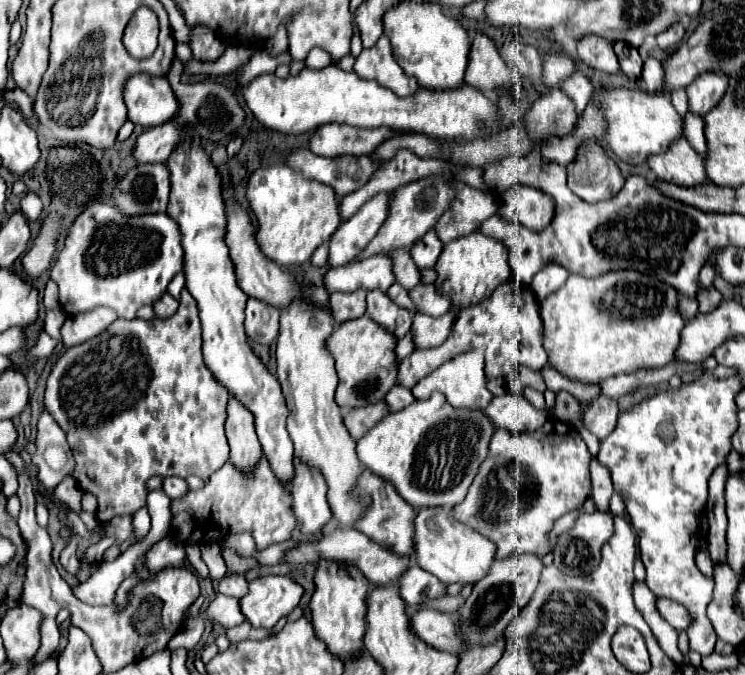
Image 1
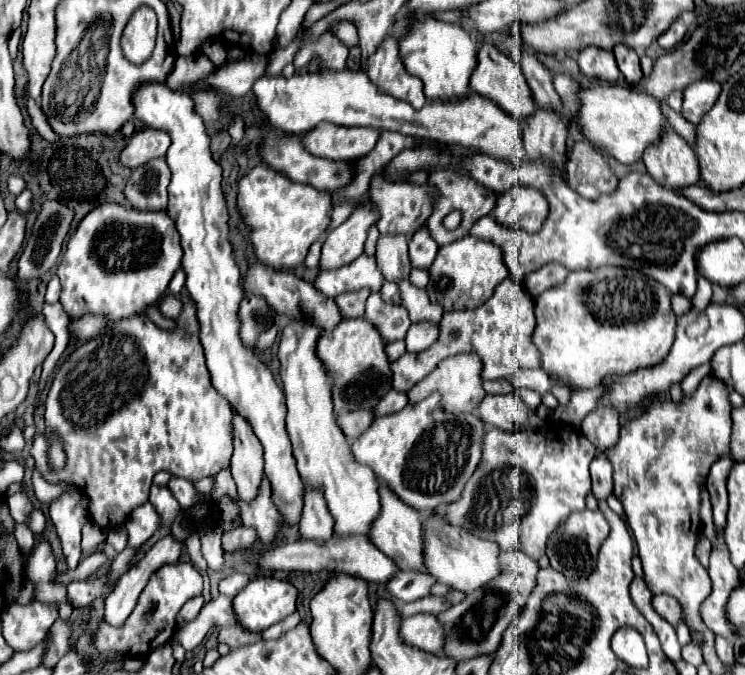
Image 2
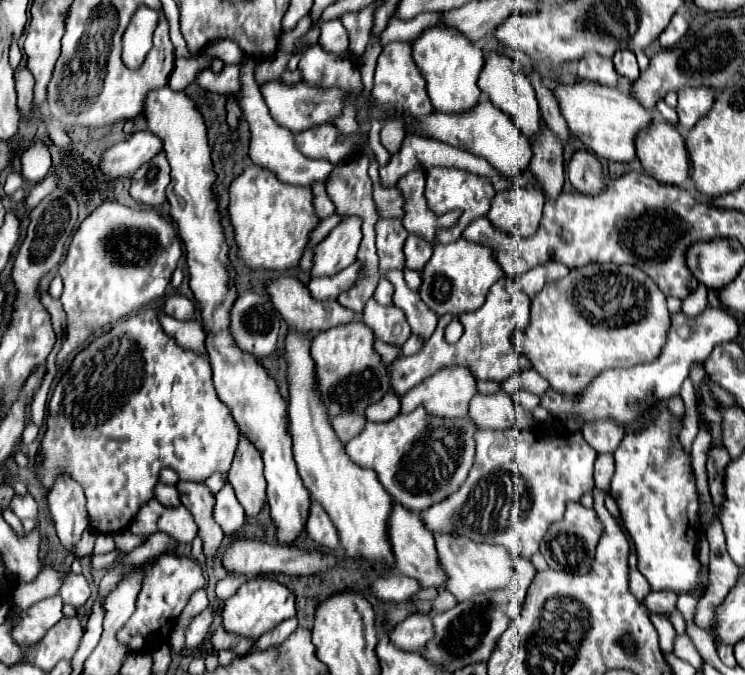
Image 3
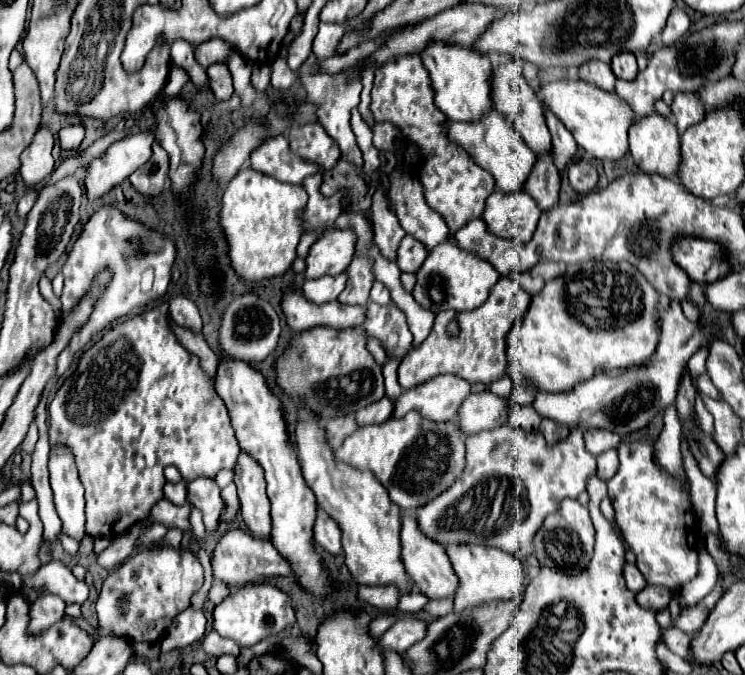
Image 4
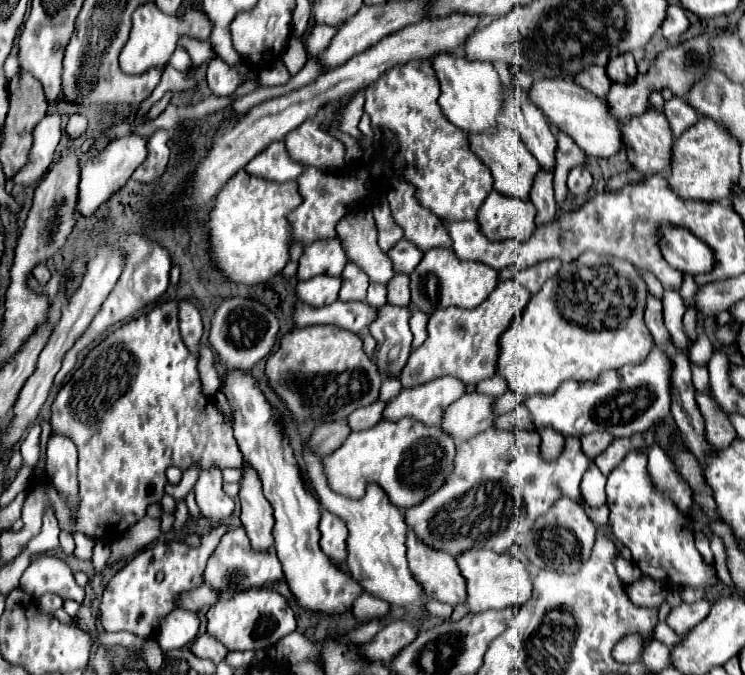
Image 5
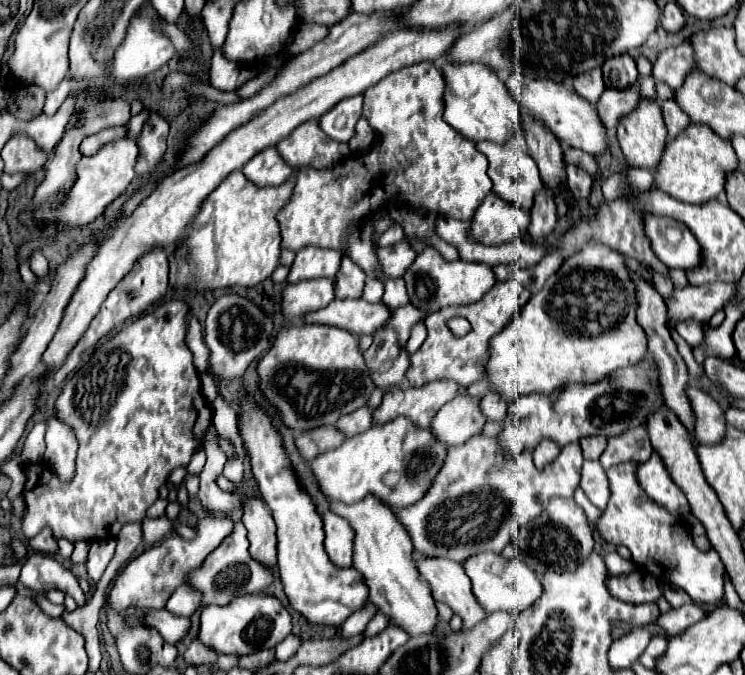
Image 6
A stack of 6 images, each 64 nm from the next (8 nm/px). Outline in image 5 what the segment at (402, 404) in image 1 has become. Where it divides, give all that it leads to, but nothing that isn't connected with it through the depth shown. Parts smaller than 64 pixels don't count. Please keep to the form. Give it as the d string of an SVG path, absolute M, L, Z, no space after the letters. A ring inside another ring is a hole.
M374 402L372 406L364 406L356 412L352 412L352 416L348 416L348 424L352 430L364 430L364 428L372 428L382 420L386 402Z

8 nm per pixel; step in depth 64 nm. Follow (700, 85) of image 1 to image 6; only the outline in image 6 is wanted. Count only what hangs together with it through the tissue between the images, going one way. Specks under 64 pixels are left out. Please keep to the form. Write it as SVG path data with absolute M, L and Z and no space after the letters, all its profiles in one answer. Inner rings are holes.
M674 100L662 102L662 114L664 114L664 122L668 126L668 140L674 140L680 134L680 130L684 130L690 124L688 114Z

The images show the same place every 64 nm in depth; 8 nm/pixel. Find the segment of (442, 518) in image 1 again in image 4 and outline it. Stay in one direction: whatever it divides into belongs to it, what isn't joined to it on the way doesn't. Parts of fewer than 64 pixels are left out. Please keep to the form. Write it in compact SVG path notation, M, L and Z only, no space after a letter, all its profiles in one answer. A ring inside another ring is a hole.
M446 544L446 554L450 558L450 564L458 576L458 588L454 592L454 610L464 610L468 606L490 602L496 598L516 598L524 592L524 570L522 562L492 546L480 546L480 544Z

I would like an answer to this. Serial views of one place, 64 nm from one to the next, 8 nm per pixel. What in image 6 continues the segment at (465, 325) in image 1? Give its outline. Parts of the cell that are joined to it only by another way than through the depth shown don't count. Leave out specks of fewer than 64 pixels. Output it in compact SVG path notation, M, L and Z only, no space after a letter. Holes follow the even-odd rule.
M506 280L506 282L496 282L492 286L492 290L476 304L470 306L450 306L450 308L442 308L438 312L432 312L424 318L424 324L428 328L428 338L426 342L420 346L420 350L416 354L412 354L410 358L410 366L406 370L406 382L408 386L424 386L428 382L434 380L454 380L460 386L470 386L478 380L482 380L486 376L486 364L490 358L490 340L494 334L498 334L514 316L514 312L518 312L530 298L530 290L524 288L520 282L516 280ZM454 316L462 316L472 324L472 330L458 338L450 332L448 328L448 320Z

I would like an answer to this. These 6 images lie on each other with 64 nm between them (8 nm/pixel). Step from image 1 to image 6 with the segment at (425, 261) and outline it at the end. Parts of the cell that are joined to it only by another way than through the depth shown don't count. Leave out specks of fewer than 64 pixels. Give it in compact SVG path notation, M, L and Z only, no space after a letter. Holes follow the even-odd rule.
M402 240L390 248L378 248L378 258L384 268L384 274L390 278L404 276L410 262L414 262L416 256L418 256L418 252L406 240Z

